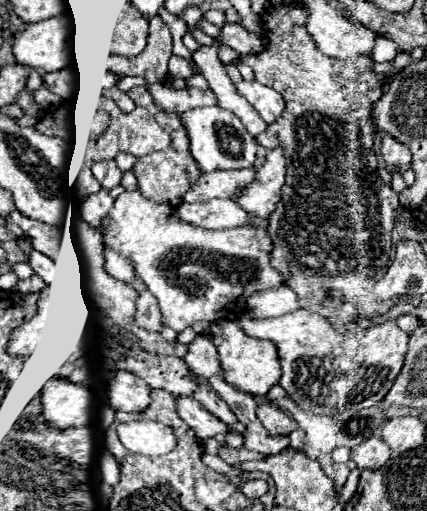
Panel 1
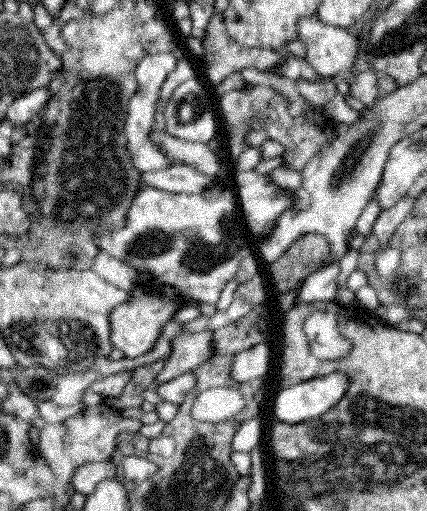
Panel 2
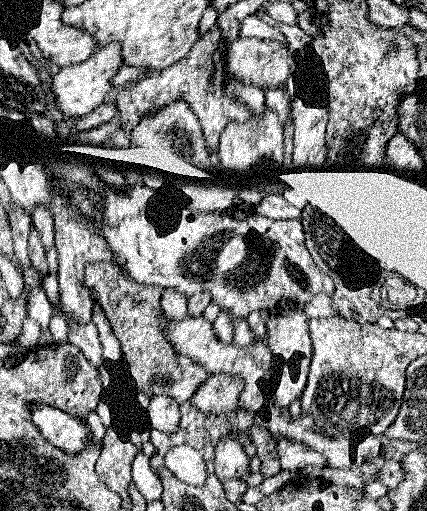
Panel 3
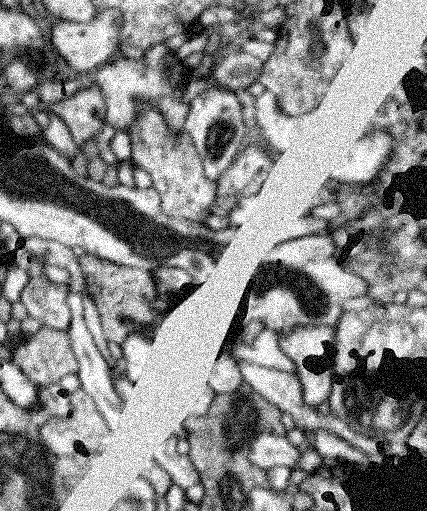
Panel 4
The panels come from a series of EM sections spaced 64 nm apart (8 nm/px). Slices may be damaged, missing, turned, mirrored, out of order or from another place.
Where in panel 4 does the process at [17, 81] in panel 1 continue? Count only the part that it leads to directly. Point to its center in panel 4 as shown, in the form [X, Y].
[19, 78]

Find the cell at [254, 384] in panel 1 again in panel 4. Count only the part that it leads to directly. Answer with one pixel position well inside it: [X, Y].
[309, 349]

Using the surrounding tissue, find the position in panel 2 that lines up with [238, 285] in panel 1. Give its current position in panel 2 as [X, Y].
[157, 256]

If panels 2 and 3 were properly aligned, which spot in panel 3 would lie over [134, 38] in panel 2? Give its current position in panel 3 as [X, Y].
[341, 71]

